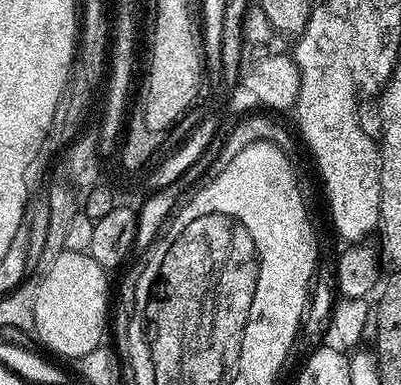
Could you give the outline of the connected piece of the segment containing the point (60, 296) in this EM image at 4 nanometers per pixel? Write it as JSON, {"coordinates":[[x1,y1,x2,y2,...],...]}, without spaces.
{"coordinates":[[66,251,50,265,50,273,43,275,38,289,38,297,34,305,34,321,36,329,35,338,40,339,56,355,65,355,68,359,79,361,86,353,90,353,96,347,101,346,106,331,106,320,110,315,110,293,108,297,108,275,109,272,87,251]]}

